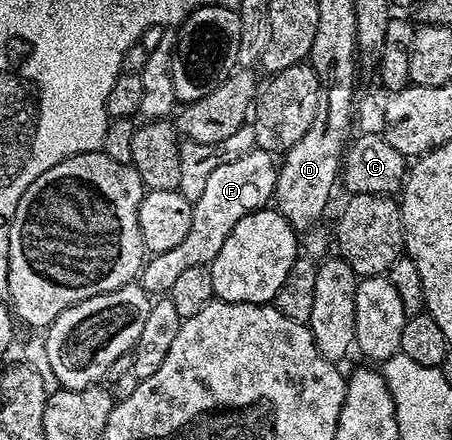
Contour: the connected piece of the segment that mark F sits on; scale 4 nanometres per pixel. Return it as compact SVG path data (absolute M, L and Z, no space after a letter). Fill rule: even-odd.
M258 147L251 153L241 155L241 159L233 159L233 163L217 167L217 171L209 175L201 199L192 204L193 223L189 227L189 235L185 235L185 239L181 239L173 251L156 253L144 264L141 284L148 294L170 294L173 282L188 267L210 265L217 251L221 251L225 239L229 239L229 231L233 231L233 227L237 227L245 215L256 213L274 198L278 174L276 158Z

